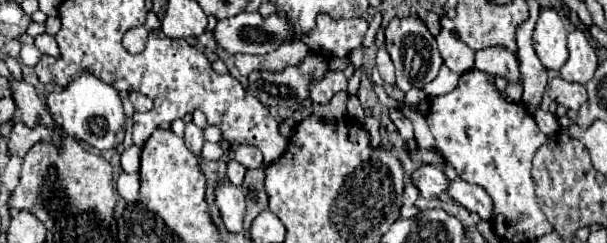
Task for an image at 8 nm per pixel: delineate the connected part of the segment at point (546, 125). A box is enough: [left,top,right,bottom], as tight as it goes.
[534,110,560,134]

